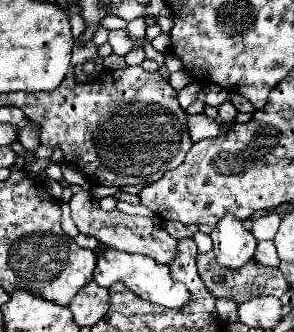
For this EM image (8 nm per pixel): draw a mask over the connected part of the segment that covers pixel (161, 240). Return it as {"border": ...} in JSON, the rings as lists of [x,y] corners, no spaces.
{"border":[[[80,190],[78,194],[72,196],[70,210],[72,210],[74,224],[78,226],[78,230],[82,234],[94,236],[98,242],[102,242],[114,250],[130,252],[130,254],[144,254],[144,256],[154,258],[158,264],[172,264],[176,254],[178,254],[176,240],[172,236],[168,236],[162,228],[154,228],[152,220],[148,216],[130,216],[118,208],[112,212],[104,212],[100,208],[94,208],[90,202],[88,190]]]}

